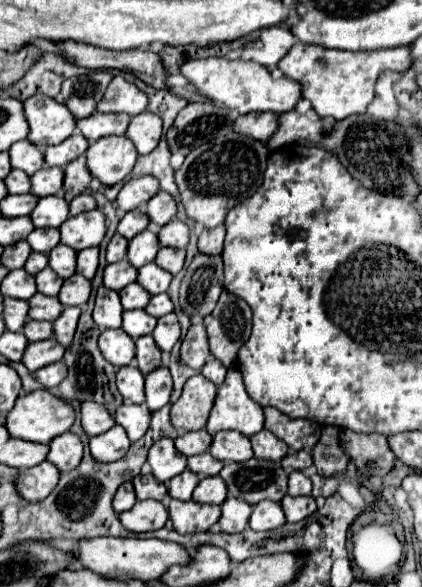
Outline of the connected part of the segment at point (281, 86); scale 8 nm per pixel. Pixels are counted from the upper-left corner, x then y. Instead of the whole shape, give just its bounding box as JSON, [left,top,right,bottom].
[182,58,302,114]

